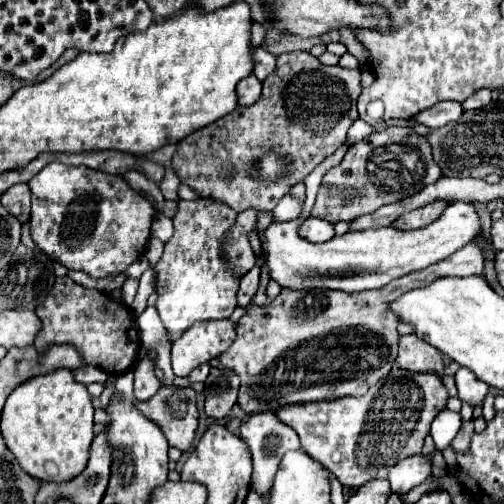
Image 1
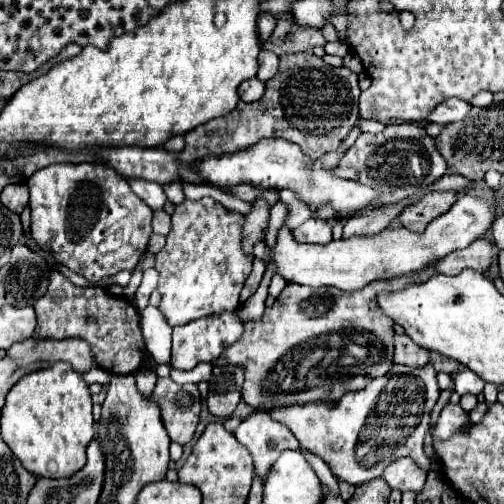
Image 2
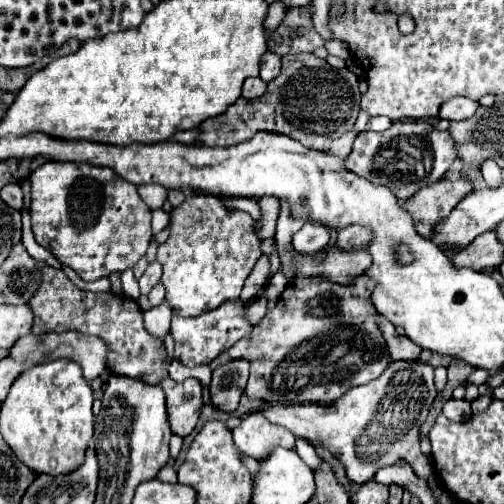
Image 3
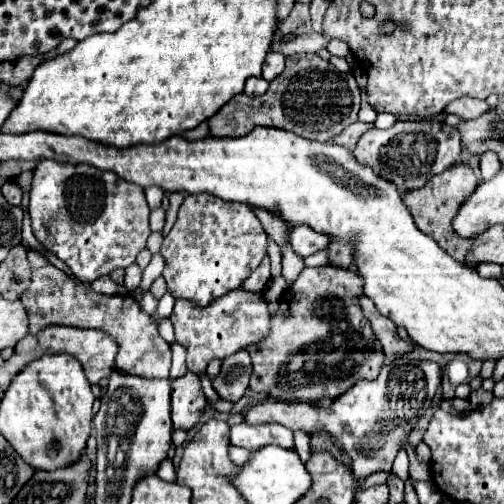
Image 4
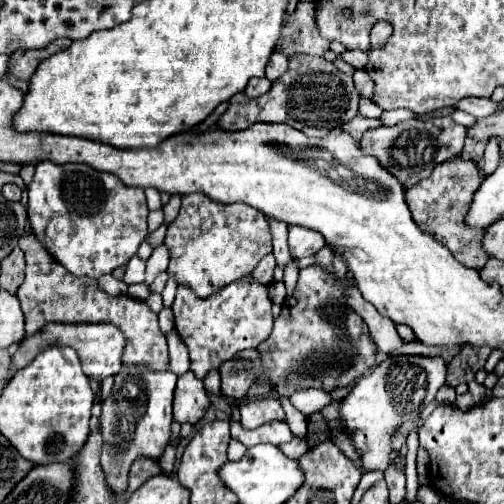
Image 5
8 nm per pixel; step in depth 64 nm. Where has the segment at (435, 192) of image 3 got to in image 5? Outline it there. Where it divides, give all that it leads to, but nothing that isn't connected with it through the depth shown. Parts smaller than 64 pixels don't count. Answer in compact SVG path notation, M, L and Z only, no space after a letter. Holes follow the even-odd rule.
M458 156L456 160L450 160L448 164L436 166L432 176L428 176L426 180L420 180L420 184L416 184L416 188L406 190L406 204L412 212L414 222L420 226L420 230L434 236L442 246L446 246L450 250L450 254L460 264L474 268L474 270L480 270L488 262L488 256L482 250L484 230L470 230L464 224L464 216L466 216L468 204L472 202L472 196L474 196L476 188L482 184L482 180L484 178L480 176L476 164L472 160L464 160Z

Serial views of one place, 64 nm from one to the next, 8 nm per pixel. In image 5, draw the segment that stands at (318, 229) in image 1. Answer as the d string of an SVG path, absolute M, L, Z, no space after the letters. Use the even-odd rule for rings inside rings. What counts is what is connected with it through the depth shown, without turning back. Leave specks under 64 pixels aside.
M290 226L288 244L292 258L304 258L304 256L314 256L326 244L326 240L320 232L312 232L310 228Z

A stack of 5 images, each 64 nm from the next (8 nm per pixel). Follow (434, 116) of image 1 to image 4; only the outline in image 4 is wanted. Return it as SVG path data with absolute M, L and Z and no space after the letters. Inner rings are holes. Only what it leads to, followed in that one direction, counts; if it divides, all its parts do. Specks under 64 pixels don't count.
M458 98L458 100L454 100L452 104L448 104L444 108L446 114L454 114L454 116L458 116L462 120L470 120L474 116L480 116L486 110L488 110L488 104L486 102L472 100L472 98Z

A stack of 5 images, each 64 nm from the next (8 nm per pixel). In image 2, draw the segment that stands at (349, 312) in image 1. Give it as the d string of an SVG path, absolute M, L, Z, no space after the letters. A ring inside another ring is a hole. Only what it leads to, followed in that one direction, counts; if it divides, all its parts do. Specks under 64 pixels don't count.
M478 238L476 242L472 242L470 246L466 246L464 250L456 250L452 252L448 258L442 258L436 264L436 274L460 274L462 270L470 268L476 272L486 272L492 260L492 244L486 238ZM418 272L400 276L386 282L368 284L356 292L344 292L338 288L308 288L298 284L288 284L276 302L264 310L262 318L244 322L244 332L236 344L224 350L212 364L214 366L240 366L244 368L244 386L242 400L256 410L274 410L290 404L306 402L330 402L340 400L348 392L364 390L366 384L374 378L386 376L392 368L394 356L394 322L382 312L376 302L380 292L396 292L408 284L420 282Z

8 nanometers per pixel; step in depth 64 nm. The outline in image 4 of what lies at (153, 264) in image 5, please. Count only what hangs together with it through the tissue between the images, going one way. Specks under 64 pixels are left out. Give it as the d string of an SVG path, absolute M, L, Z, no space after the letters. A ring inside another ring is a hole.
M154 254L152 260L150 260L150 264L148 264L148 268L142 272L142 284L140 284L140 288L142 288L144 292L148 290L148 286L150 286L156 278L160 277L162 268L164 268L164 258L162 258L160 254Z

